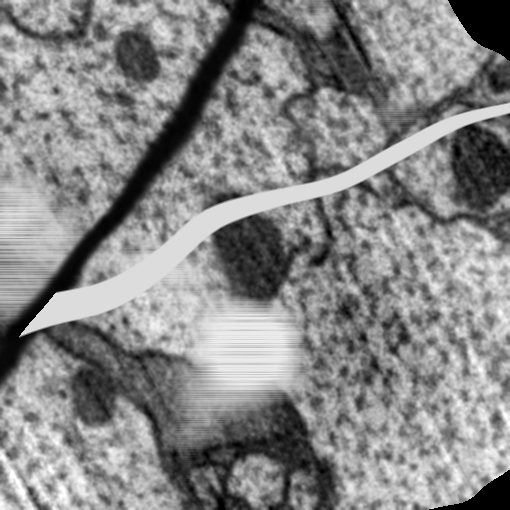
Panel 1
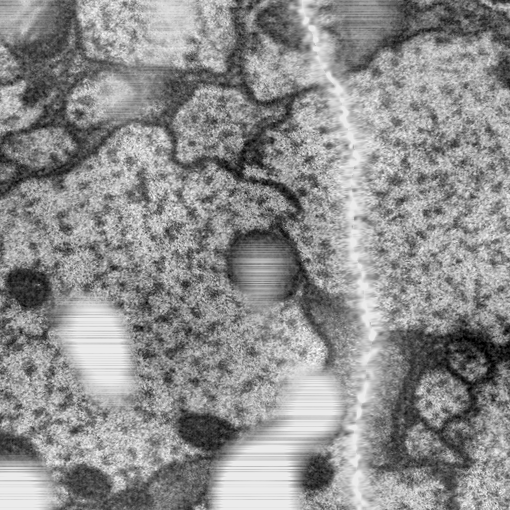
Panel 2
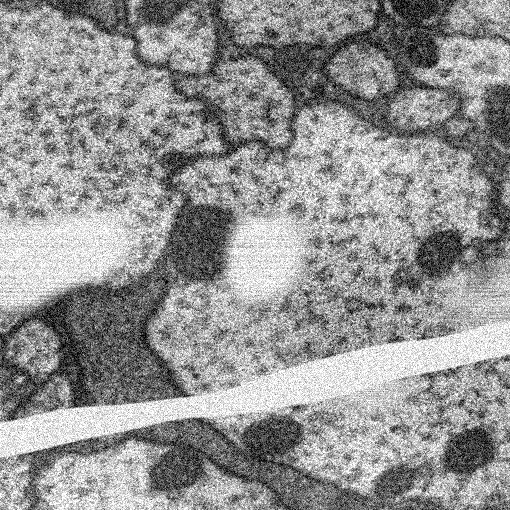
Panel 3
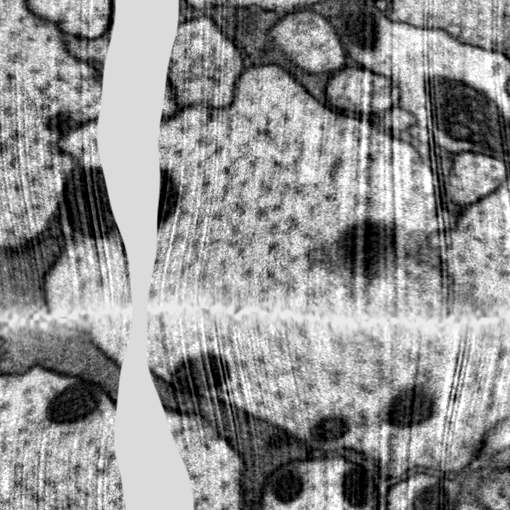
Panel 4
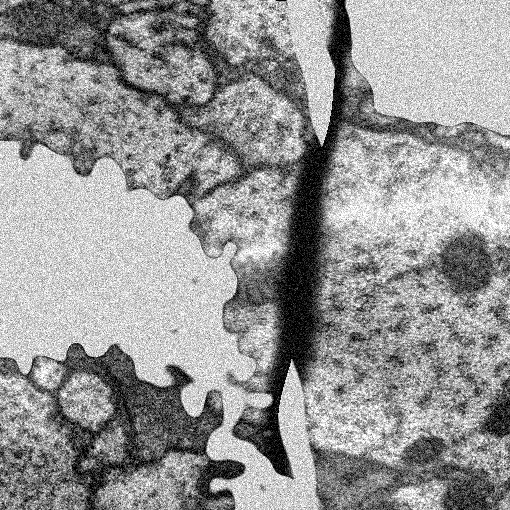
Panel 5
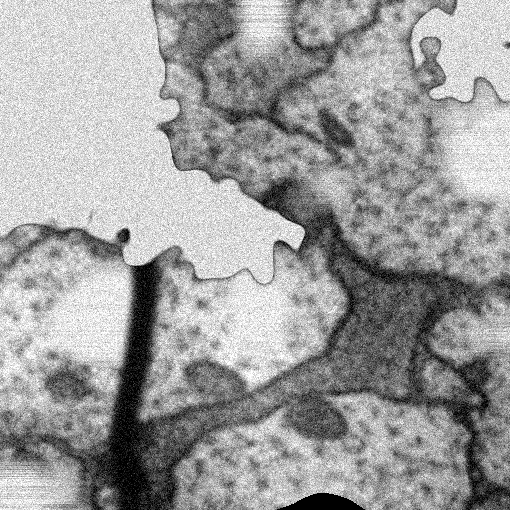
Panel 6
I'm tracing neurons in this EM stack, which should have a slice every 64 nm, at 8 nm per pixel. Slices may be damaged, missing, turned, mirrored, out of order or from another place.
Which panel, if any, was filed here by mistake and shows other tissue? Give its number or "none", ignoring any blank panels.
none

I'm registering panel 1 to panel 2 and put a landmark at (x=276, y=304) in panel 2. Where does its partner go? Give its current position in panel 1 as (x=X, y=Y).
(x=225, y=287)

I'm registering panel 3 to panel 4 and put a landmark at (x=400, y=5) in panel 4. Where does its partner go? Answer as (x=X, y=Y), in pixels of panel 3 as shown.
(x=454, y=16)

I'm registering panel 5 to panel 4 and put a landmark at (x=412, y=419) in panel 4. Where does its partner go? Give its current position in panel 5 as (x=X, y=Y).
(x=509, y=425)

